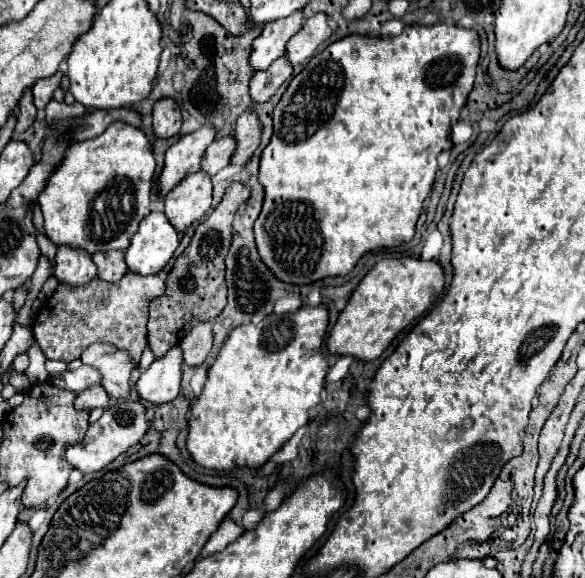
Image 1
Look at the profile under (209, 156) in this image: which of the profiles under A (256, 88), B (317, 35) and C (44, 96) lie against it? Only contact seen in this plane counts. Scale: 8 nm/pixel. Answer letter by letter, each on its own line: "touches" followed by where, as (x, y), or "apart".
A: apart
B: apart
C: apart

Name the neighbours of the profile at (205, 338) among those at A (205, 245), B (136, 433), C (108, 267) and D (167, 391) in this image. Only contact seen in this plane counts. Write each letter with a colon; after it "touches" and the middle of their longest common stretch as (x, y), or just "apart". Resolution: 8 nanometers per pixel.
A: touches (193, 327)
B: apart
C: apart
D: touches (181, 355)

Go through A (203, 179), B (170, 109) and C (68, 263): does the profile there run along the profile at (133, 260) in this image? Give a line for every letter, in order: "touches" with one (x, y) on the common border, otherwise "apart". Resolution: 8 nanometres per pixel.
A: touches (171, 224)
B: apart
C: apart

